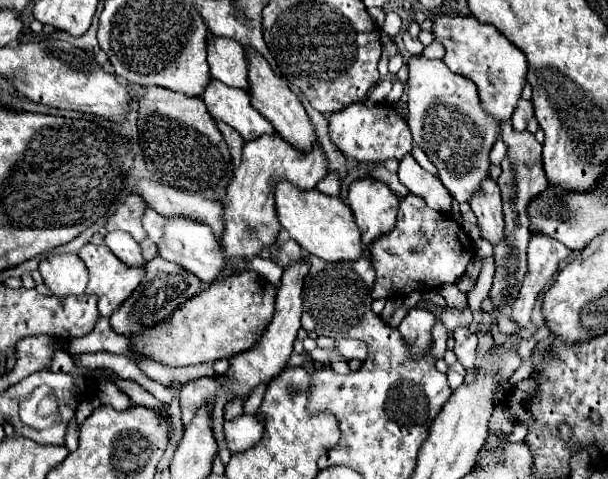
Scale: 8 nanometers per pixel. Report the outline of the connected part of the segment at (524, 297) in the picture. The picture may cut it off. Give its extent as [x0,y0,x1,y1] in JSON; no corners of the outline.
[512,233,570,327]

